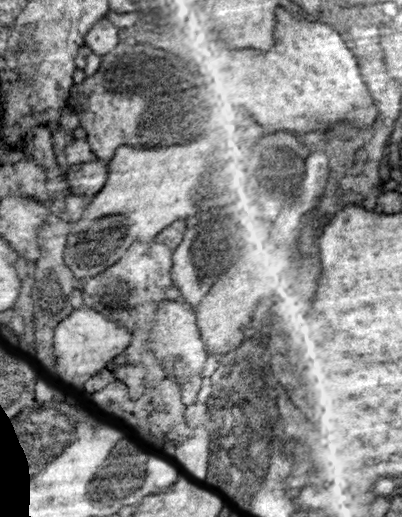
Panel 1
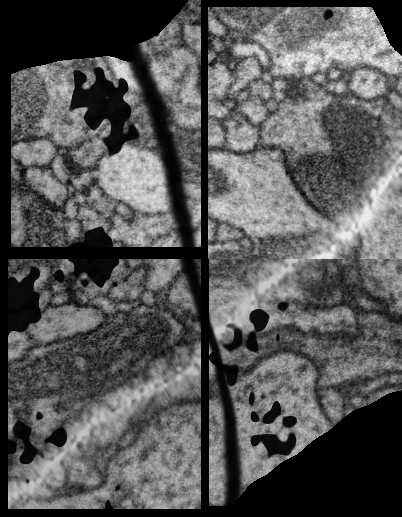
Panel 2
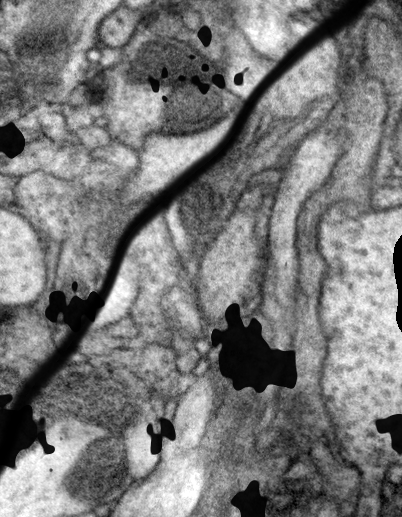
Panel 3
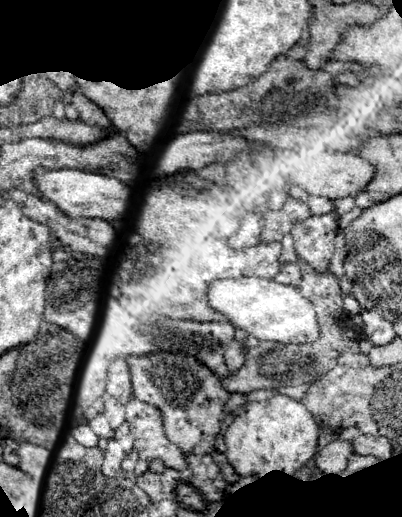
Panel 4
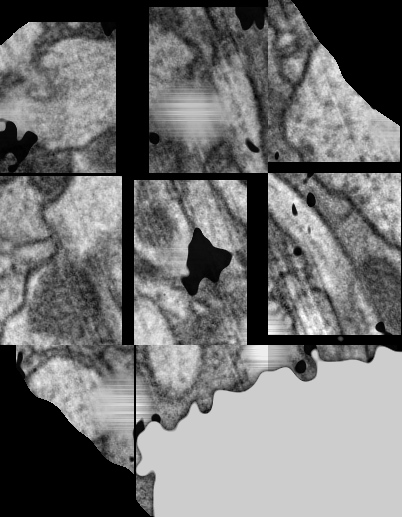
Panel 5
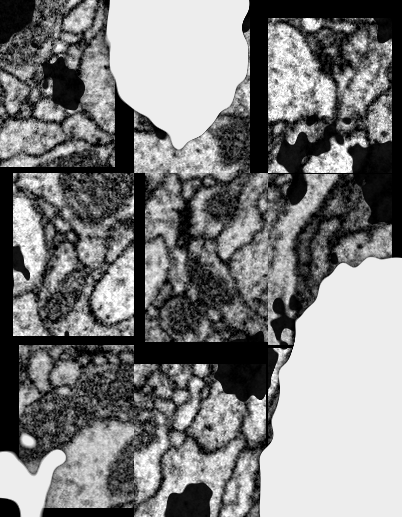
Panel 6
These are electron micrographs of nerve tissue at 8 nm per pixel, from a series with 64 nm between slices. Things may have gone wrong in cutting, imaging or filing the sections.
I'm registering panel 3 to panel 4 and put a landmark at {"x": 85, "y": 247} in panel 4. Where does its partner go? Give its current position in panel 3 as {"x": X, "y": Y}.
{"x": 267, "y": 139}

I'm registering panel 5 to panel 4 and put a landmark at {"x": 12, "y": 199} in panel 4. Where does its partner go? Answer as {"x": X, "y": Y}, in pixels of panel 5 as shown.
{"x": 202, "y": 49}

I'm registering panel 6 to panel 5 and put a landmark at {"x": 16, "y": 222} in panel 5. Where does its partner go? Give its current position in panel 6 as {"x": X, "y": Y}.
{"x": 96, "y": 98}

